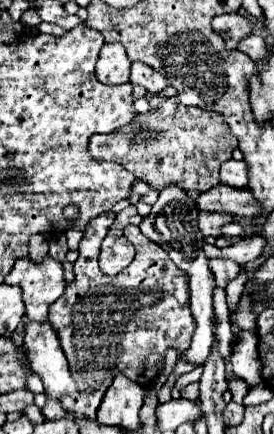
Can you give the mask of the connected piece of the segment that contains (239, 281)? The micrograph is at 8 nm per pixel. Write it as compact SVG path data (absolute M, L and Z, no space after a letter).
M241 271L241 275L235 281L231 281L231 285L227 285L225 293L227 293L227 307L229 307L229 311L235 311L239 307L239 297L241 297L245 281L247 281L245 271Z

